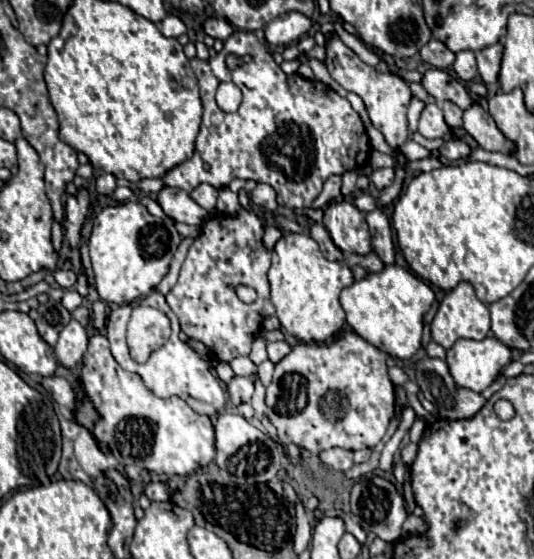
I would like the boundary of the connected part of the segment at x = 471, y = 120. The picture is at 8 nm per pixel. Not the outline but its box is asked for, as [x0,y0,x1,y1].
[463,101,513,153]

